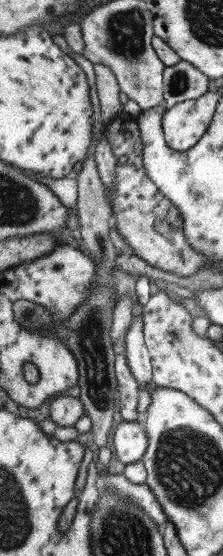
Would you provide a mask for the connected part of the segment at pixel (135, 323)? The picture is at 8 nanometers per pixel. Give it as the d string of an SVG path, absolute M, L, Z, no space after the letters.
M141 313L130 318L129 328L124 336L123 350L125 350L125 361L131 376L137 381L137 413L143 415L147 405L149 405L149 397L151 397L151 389L146 384L152 380L152 370L150 366L149 353L143 341L143 321L141 321Z

